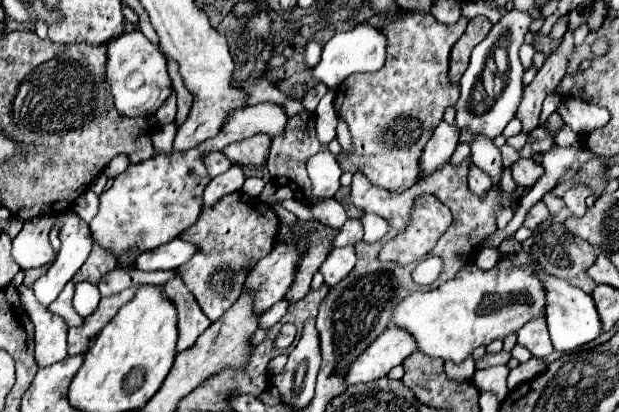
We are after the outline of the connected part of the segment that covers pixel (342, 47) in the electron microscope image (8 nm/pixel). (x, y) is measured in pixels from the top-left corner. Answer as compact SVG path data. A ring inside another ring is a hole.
M356 24L352 30L336 34L322 50L322 60L316 68L312 68L314 78L324 82L330 90L336 90L350 74L354 72L376 72L386 62L386 36L382 30L370 24Z

